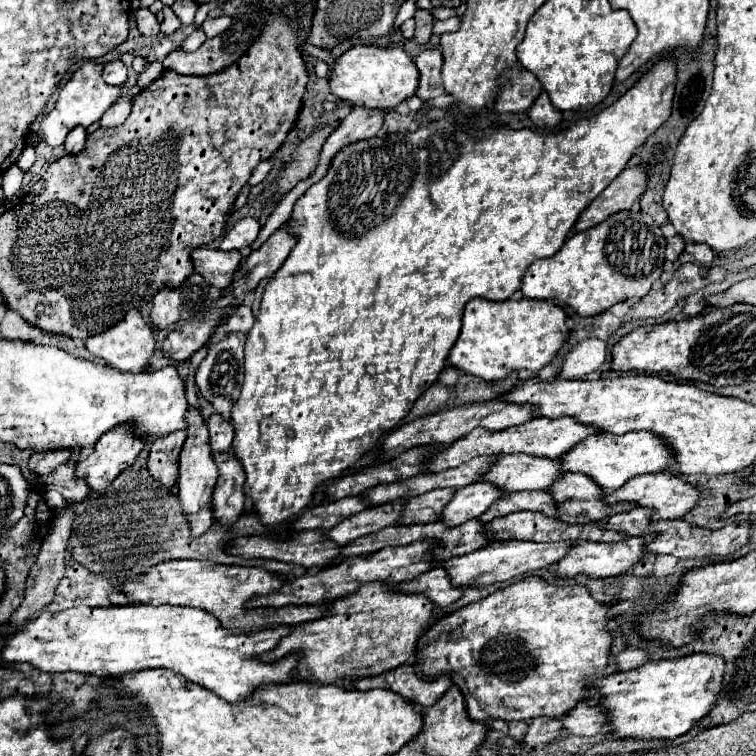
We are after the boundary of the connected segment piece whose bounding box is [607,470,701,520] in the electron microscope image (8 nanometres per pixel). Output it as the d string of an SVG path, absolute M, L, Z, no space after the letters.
M665 470L659 474L645 474L645 476L635 476L633 480L625 482L623 488L607 494L609 504L613 502L635 502L639 506L649 506L655 512L651 514L653 520L679 520L685 514L689 514L693 510L693 506L701 500L701 492L697 486L685 482L683 478L675 476L673 472Z

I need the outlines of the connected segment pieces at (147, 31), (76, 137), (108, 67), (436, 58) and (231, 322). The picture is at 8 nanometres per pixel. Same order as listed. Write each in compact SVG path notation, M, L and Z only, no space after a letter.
M149 8L137 10L137 28L143 36L157 36L159 34L159 22Z
M77 126L77 128L73 128L71 132L69 132L69 136L67 136L67 140L65 140L65 150L69 152L69 154L79 154L81 150L83 150L83 146L85 146L85 138L87 138L87 132L85 132L85 128L81 128L81 126Z
M121 60L107 62L103 68L103 80L111 86L125 86L127 84L127 72L129 68Z
M431 48L421 52L415 58L415 64L421 72L421 82L419 82L419 90L417 96L421 100L429 100L435 96L443 94L443 84L441 84L441 66L443 66L443 56L441 50Z
M241 304L229 316L229 320L227 320L227 332L243 332L243 334L247 334L249 328L253 326L253 322L255 322L255 318L253 318L251 308L245 306L245 304Z

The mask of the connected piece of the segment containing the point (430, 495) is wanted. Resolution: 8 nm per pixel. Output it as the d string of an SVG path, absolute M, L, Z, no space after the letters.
M443 488L443 490L433 490L433 492L427 492L425 496L407 500L401 524L427 524L427 522L439 520L445 504L449 504L453 494L455 492L451 488Z

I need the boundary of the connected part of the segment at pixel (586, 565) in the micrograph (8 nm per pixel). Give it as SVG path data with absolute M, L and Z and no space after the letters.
M639 536L627 538L623 542L591 542L591 540L575 542L571 552L557 562L557 574L559 576L577 576L579 572L583 572L591 578L619 576L619 574L625 574L629 568L633 568L643 558L643 554L647 552L647 544L649 544L649 540L639 538Z

